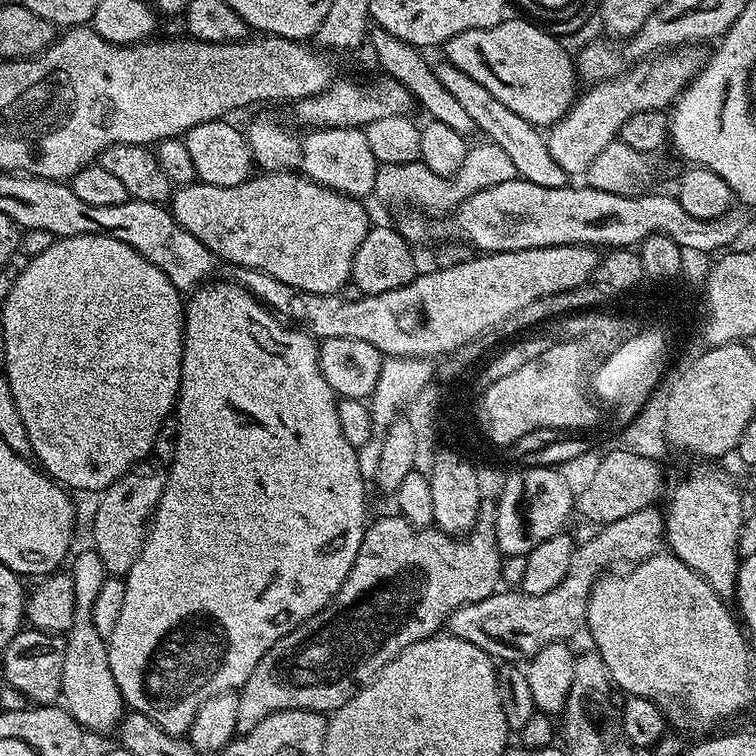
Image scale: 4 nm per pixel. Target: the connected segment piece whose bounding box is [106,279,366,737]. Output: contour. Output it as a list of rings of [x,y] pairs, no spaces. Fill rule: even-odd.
[[[215,280],[199,285],[187,297],[184,306],[184,353],[182,354],[180,395],[174,405],[174,423],[176,425],[174,458],[172,463],[167,465],[168,481],[162,490],[160,503],[156,505],[156,511],[150,517],[150,527],[147,529],[144,545],[141,546],[137,561],[134,562],[134,566],[129,570],[124,580],[126,599],[122,601],[122,614],[114,626],[114,634],[110,634],[106,638],[108,641],[110,670],[114,670],[114,682],[118,682],[118,690],[122,694],[125,705],[133,712],[146,714],[146,718],[158,722],[158,726],[162,726],[162,730],[166,730],[172,736],[178,737],[183,737],[187,733],[188,728],[194,722],[194,714],[198,714],[202,702],[206,702],[223,692],[236,692],[240,689],[246,682],[246,678],[250,678],[250,674],[254,674],[254,666],[258,666],[258,662],[266,654],[266,650],[270,650],[270,646],[274,646],[274,642],[278,642],[286,634],[290,634],[290,630],[294,630],[299,624],[306,622],[314,614],[318,614],[332,601],[334,594],[338,594],[342,582],[346,582],[346,574],[350,574],[350,570],[354,566],[354,558],[362,546],[362,538],[366,527],[366,519],[364,520],[364,487],[366,487],[366,481],[362,474],[359,473],[357,449],[352,448],[350,442],[346,442],[346,437],[342,434],[342,425],[338,422],[338,410],[336,409],[338,397],[326,382],[326,378],[320,369],[320,349],[317,341],[309,336],[307,332],[285,322],[275,312],[271,312],[260,300],[254,299],[241,284],[235,282],[227,284],[224,280]]]

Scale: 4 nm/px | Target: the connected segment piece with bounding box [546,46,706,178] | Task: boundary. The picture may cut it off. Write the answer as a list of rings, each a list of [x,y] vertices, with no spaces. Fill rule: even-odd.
[[[685,46],[661,51],[651,58],[633,63],[629,72],[621,71],[611,80],[593,83],[589,87],[592,88],[589,92],[581,91],[577,95],[572,109],[558,123],[547,129],[548,149],[554,162],[558,162],[558,166],[562,166],[562,170],[566,170],[569,178],[583,177],[587,173],[590,162],[594,162],[594,158],[598,158],[598,154],[602,154],[602,150],[606,150],[606,146],[610,146],[610,142],[619,137],[620,127],[622,122],[626,122],[626,118],[630,118],[633,114],[640,114],[642,110],[671,109],[681,92],[687,88],[688,83],[702,71],[706,59],[706,52],[703,52],[702,49],[703,47],[700,46]]]

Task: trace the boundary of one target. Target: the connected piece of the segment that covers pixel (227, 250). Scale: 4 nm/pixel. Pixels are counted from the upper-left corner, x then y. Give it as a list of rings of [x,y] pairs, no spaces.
[[[291,170],[256,174],[238,186],[210,186],[209,184],[199,182],[195,184],[181,184],[170,196],[170,211],[173,218],[186,230],[190,230],[190,234],[194,234],[194,238],[198,238],[198,242],[202,242],[202,246],[210,249],[221,261],[229,260],[232,266],[236,268],[253,268],[259,272],[265,272],[266,274],[270,274],[270,278],[278,278],[278,282],[286,282],[286,286],[294,286],[303,292],[322,294],[323,296],[337,295],[343,289],[344,285],[351,281],[354,254],[358,254],[358,246],[362,246],[362,238],[366,238],[370,227],[368,212],[360,204],[363,203],[357,197],[347,196],[341,192],[330,190],[326,186],[322,186],[318,182],[300,175],[299,172]]]

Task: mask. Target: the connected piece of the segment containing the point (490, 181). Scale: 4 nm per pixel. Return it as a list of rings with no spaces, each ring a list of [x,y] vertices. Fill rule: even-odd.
[[[491,142],[484,144],[473,143],[466,154],[466,162],[462,162],[462,170],[453,176],[439,176],[434,174],[425,164],[419,162],[411,164],[386,164],[376,169],[375,199],[384,204],[421,204],[423,211],[451,213],[464,200],[475,192],[486,187],[492,187],[504,180],[513,179],[514,173],[510,158],[502,150],[502,146]]]

